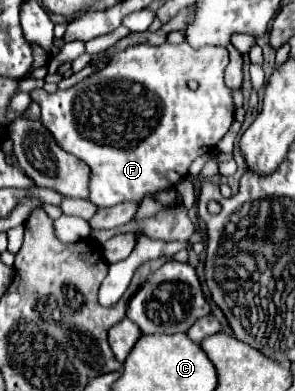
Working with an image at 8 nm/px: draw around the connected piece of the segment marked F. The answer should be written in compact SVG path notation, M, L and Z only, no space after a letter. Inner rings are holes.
M189 43L131 47L117 53L107 67L89 75L75 87L57 91L55 95L45 89L33 89L31 99L41 107L41 121L51 131L55 141L89 165L89 201L99 207L111 207L121 201L141 201L149 193L175 187L187 175L187 169L195 157L215 149L217 141L227 133L233 121L231 91L223 83L227 63L229 55L223 47L193 49ZM189 79L199 81L197 91L187 87Z

